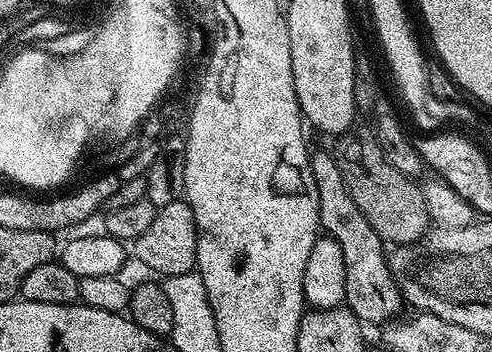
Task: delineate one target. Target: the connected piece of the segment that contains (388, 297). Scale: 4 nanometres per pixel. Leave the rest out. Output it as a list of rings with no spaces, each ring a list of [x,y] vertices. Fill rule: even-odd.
[[[313,149],[310,154],[310,168],[318,188],[320,230],[327,237],[333,238],[338,248],[342,248],[342,264],[346,268],[344,302],[347,309],[361,323],[383,324],[399,315],[400,306],[402,307],[400,288],[392,277],[389,255],[384,255],[386,243],[378,236],[378,232],[374,232],[374,228],[370,228],[370,220],[366,220],[366,216],[358,212],[358,204],[354,204],[354,196],[350,196],[342,180],[342,172],[331,149]]]

